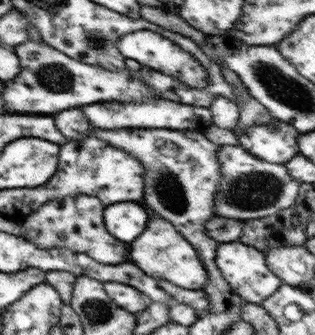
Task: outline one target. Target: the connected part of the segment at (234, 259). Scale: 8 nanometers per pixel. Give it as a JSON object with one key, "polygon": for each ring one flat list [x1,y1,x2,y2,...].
{"polygon":[[241,241,219,243,215,252,217,269,221,271,223,279,243,298,245,303,260,305,265,298,277,292,283,284,282,280,271,271,265,262,265,254,254,246,247,246]]}

